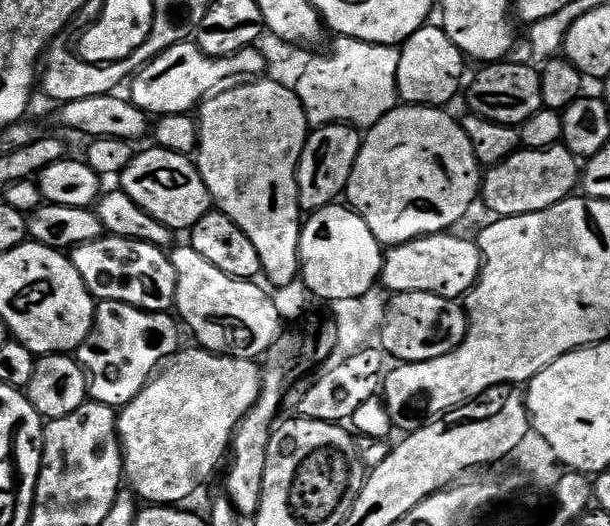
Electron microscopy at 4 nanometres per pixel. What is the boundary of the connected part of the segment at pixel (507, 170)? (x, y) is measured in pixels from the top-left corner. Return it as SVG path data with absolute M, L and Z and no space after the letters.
M558 144L549 149L525 149L521 147L502 163L491 166L482 177L482 205L497 218L514 215L530 215L534 211L546 211L577 192L582 181L582 165L576 156Z

